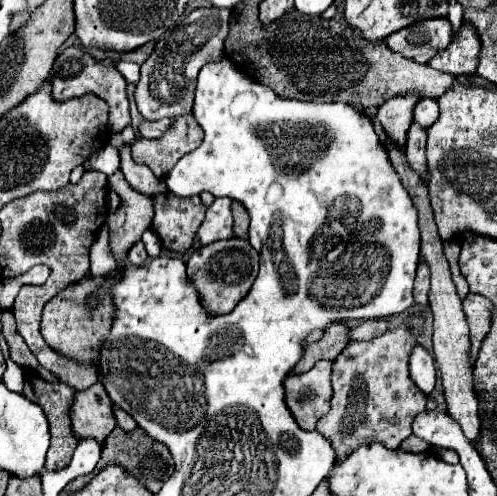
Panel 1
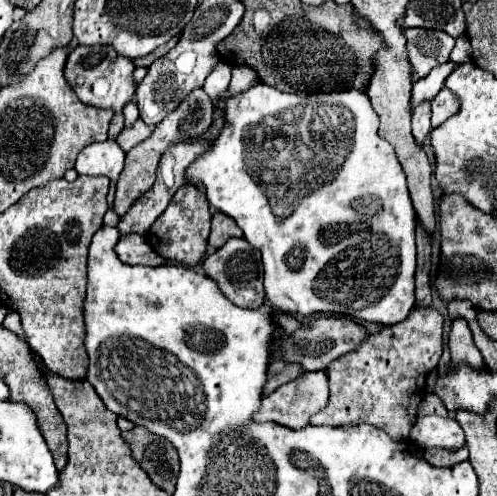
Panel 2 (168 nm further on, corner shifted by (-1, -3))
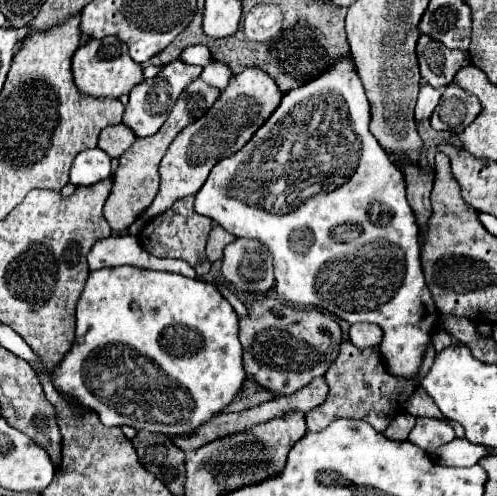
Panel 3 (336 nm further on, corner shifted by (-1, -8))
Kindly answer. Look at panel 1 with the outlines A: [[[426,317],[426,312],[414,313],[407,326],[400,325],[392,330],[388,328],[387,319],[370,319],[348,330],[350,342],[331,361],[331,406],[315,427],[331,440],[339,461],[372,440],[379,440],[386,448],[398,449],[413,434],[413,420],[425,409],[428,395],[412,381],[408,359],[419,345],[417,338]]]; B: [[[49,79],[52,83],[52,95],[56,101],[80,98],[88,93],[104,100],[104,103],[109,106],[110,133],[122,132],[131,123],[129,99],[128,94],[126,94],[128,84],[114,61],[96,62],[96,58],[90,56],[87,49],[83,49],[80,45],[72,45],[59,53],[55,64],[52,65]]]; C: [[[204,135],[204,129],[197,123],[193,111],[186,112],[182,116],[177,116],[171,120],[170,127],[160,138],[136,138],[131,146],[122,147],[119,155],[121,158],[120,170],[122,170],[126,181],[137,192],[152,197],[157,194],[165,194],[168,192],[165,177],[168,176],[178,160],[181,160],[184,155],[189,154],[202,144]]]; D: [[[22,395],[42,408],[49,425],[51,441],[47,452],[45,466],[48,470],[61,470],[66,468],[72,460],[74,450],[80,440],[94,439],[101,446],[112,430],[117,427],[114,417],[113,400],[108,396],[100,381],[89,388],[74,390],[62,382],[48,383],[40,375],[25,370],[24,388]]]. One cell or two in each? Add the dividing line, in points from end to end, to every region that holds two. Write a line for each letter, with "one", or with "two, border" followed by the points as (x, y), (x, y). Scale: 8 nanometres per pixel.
A: two, border (388, 329), (371, 339), (350, 342)
B: one
C: two, border (131, 146), (130, 155), (136, 163), (143, 163), (157, 177), (164, 178)
D: two, border (74, 390), (68, 414), (71, 431), (78, 441)

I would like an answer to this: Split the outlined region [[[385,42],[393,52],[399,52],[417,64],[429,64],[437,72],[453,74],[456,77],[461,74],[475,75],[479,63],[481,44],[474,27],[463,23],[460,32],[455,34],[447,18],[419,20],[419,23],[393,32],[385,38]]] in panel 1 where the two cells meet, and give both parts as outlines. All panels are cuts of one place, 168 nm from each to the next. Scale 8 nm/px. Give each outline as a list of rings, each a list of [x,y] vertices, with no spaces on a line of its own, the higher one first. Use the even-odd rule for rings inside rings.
[[[447,18],[419,20],[385,38],[393,52],[417,64],[429,64],[440,50],[451,44],[455,33]]]
[[[463,23],[458,34],[452,39],[445,50],[440,50],[429,66],[437,72],[445,72],[460,76],[461,74],[473,76],[476,73],[481,49],[480,40],[472,25]]]

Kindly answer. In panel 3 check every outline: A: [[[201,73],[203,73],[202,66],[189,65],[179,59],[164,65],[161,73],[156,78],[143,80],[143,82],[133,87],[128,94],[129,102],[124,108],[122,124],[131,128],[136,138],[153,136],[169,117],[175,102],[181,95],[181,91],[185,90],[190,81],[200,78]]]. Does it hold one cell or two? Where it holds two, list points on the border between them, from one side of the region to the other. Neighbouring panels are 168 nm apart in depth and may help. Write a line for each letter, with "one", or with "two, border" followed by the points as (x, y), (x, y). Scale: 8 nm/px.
A: one

